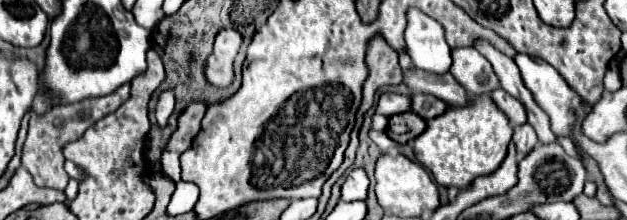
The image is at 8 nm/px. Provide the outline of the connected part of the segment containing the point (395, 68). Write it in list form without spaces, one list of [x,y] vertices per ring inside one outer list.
[[[381,34],[369,40],[365,62],[369,64],[369,76],[363,84],[363,102],[361,102],[363,112],[371,108],[375,90],[379,86],[401,84],[401,76],[403,76],[399,66],[399,54],[393,52],[393,48],[389,48],[387,40]]]

